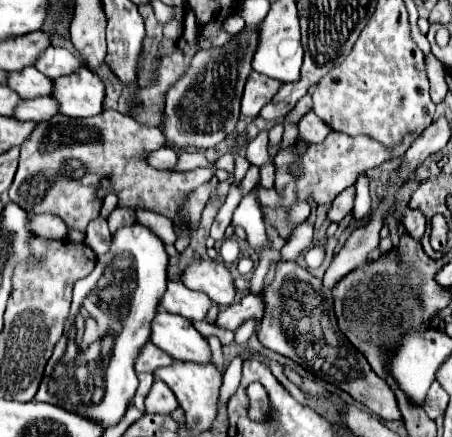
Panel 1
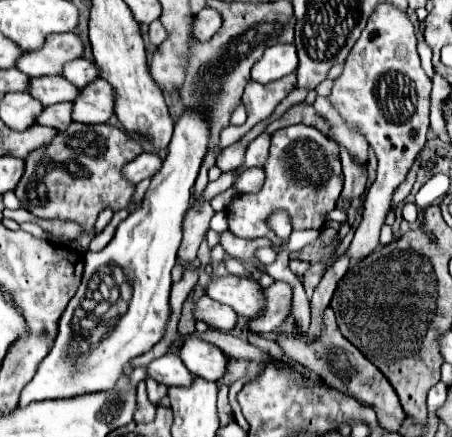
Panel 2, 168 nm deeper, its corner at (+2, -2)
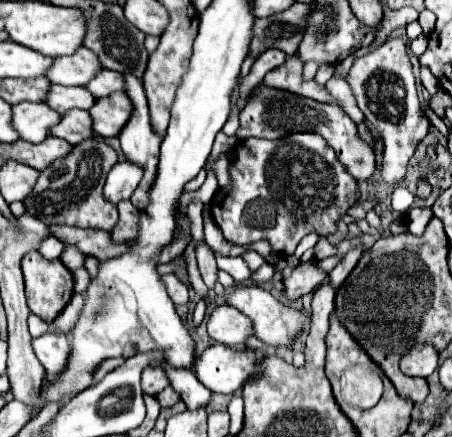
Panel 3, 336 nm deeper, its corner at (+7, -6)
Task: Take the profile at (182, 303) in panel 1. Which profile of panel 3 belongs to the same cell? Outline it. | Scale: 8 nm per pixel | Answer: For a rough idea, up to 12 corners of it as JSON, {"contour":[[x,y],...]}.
{"contour":[[233,306],[209,318],[211,338],[225,346],[245,344],[253,326]]}

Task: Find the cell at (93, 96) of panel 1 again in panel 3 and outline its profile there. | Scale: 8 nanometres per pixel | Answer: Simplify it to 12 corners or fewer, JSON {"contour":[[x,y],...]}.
{"contour":[[115,92],[89,110],[93,130],[119,136],[133,112],[129,96]]}

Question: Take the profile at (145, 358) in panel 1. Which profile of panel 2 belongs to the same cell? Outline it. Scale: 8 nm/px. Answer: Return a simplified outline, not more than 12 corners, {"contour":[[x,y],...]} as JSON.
{"contour":[[166,352],[152,360],[148,378],[166,386],[190,384],[182,360]]}

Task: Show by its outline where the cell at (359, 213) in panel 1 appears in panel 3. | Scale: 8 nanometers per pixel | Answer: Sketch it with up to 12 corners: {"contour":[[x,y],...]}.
{"contour":[[333,76],[327,90],[353,122],[363,122],[345,76]]}

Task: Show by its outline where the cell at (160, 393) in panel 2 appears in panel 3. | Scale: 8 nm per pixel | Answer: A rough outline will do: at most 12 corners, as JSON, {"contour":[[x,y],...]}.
{"contour":[[147,366],[141,374],[145,394],[157,396],[169,378],[163,366]]}

